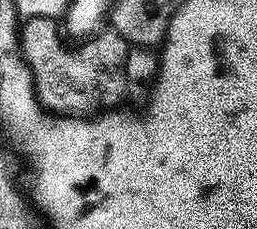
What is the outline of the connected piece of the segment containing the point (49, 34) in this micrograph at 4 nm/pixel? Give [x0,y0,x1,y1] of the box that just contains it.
[19,17,127,117]

